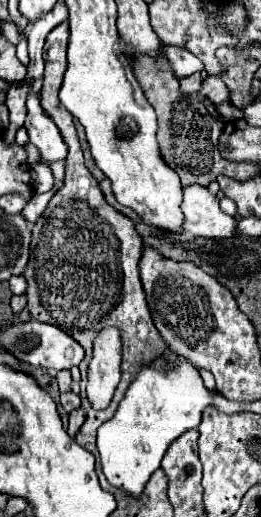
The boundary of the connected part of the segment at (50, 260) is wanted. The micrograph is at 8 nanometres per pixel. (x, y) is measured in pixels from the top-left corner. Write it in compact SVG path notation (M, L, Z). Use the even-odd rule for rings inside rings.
M68 22L58 24L44 44L44 86L40 94L40 104L48 112L48 116L58 126L64 142L68 144L68 166L62 188L54 194L44 214L38 218L32 230L32 256L28 260L24 278L28 282L28 310L30 316L38 322L52 324L66 334L70 334L82 348L90 348L94 334L106 326L116 326L122 336L122 380L116 388L116 394L106 410L92 410L84 390L82 408L86 410L86 422L74 440L92 452L98 458L96 450L96 430L108 422L118 402L124 398L126 388L136 376L136 368L146 360L152 360L156 352L166 350L166 342L160 338L158 330L152 324L150 310L146 304L146 296L142 290L138 262L142 256L142 238L138 236L134 222L124 214L116 212L98 188L98 182L92 178L88 168L84 166L84 156L80 150L80 142L74 128L72 114L60 104L58 90L62 84L62 76L66 72L66 46L68 46ZM146 318L150 322L150 340L138 340L138 322Z

